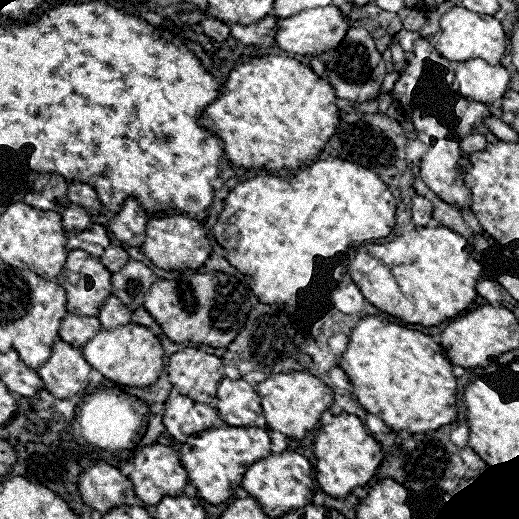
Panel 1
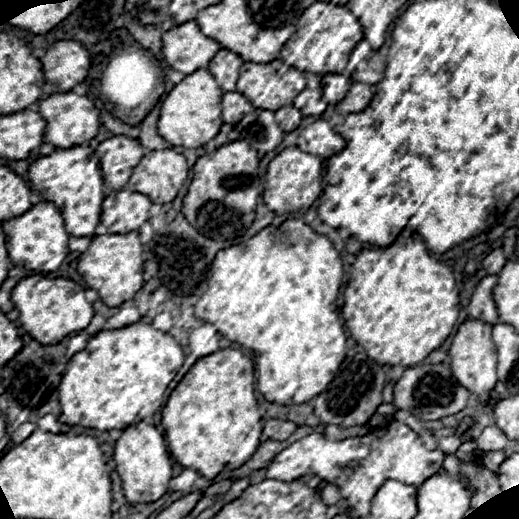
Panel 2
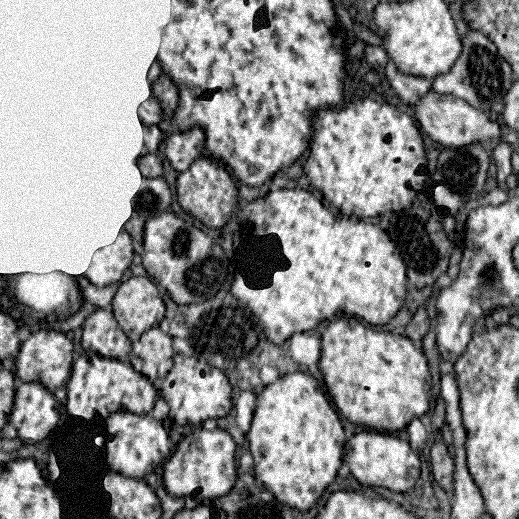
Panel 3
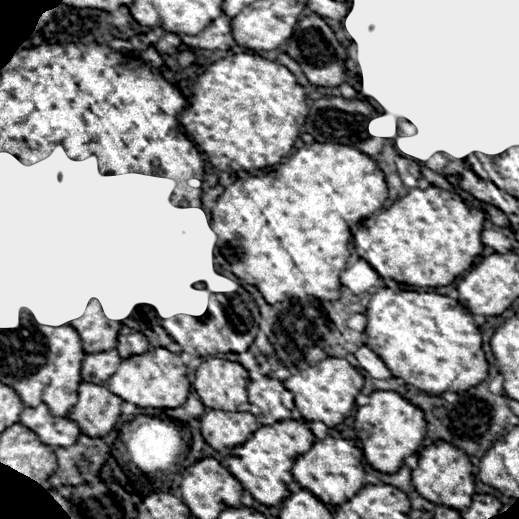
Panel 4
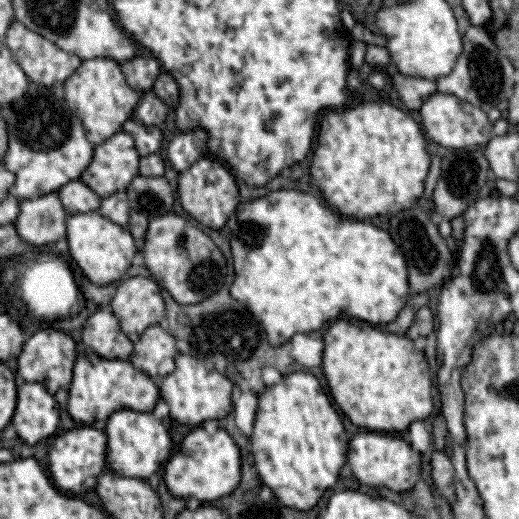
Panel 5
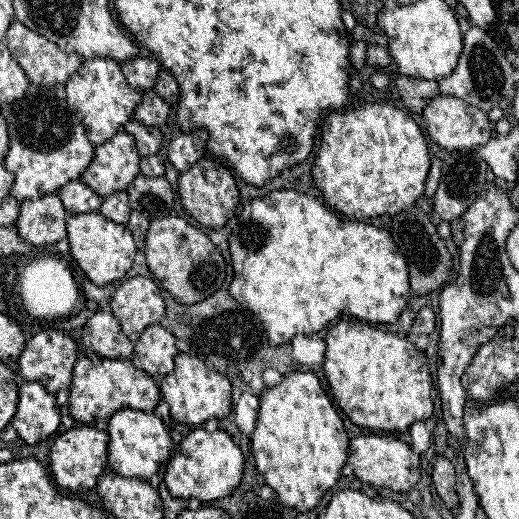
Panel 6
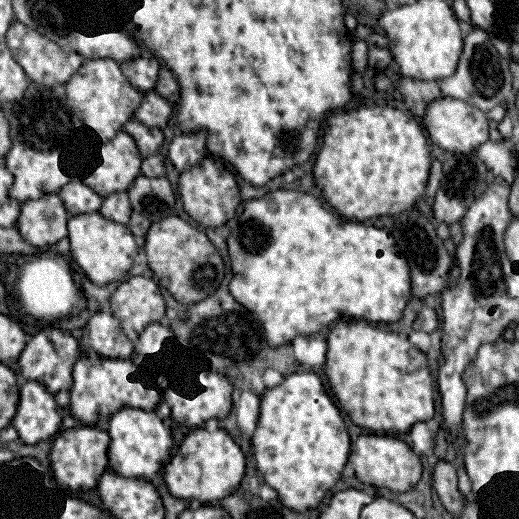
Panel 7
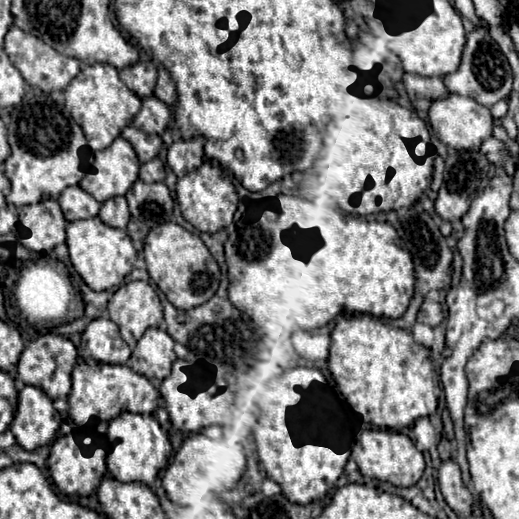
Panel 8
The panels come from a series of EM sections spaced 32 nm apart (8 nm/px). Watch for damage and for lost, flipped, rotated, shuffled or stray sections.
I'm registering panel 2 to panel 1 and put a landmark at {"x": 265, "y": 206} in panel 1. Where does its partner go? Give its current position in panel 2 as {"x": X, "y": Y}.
{"x": 311, "y": 275}

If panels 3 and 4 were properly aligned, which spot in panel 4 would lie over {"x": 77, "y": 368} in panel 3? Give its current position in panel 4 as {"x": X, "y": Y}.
{"x": 235, "y": 470}

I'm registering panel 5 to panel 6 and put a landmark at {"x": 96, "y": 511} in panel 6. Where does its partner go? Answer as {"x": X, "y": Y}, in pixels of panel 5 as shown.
{"x": 96, "y": 511}

